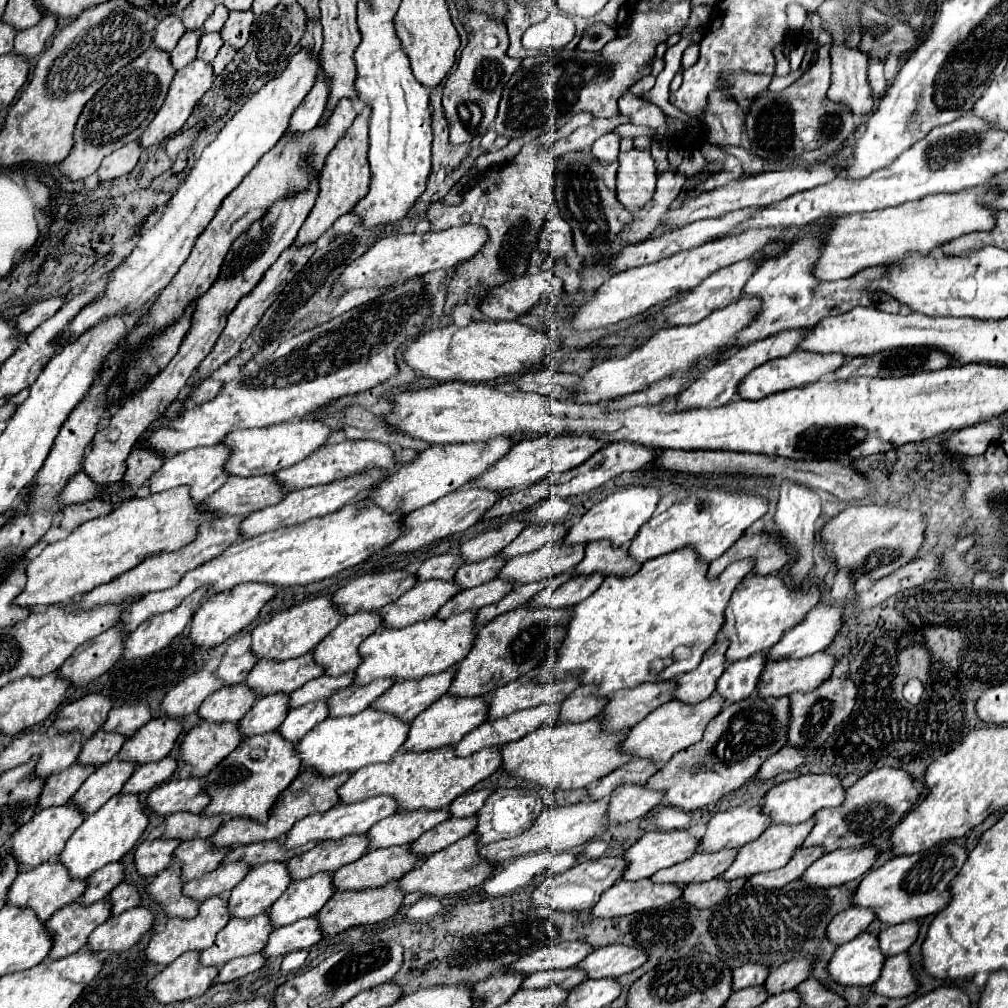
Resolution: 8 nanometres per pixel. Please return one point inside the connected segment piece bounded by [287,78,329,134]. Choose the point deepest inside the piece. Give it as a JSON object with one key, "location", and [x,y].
{"location":[306,117]}

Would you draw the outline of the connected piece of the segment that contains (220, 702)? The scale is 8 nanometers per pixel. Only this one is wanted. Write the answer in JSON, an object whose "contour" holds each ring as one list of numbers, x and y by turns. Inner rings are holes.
{"contour":[[245,684,223,686,205,698,199,714,207,722,239,722,241,716,253,708,257,698,257,692,249,690,249,686,245,688]]}

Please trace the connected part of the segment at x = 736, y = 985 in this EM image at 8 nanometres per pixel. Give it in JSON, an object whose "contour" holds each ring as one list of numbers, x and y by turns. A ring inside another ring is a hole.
{"contour":[[745,964,733,972,733,990,759,986,767,980,769,968,765,964]]}

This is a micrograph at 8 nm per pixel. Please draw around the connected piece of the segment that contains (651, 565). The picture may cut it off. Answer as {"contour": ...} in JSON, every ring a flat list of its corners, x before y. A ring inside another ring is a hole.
{"contour":[[685,546,675,552,669,552,661,558,653,558,641,566,641,570,633,576,607,576,603,584,583,602,573,606,573,620,569,622,569,632,565,642,559,648,559,656,555,662,547,660,535,680,553,682,565,676,571,676,577,670,583,670,581,684,599,686,599,696,611,696,617,690,635,688,643,682,657,680,673,680,685,672,691,672,699,666,703,654,715,644,717,632,725,620,727,602,735,590,735,586,751,572,753,560,739,560,729,564,719,576,709,578,709,564,701,560,695,548]]}

